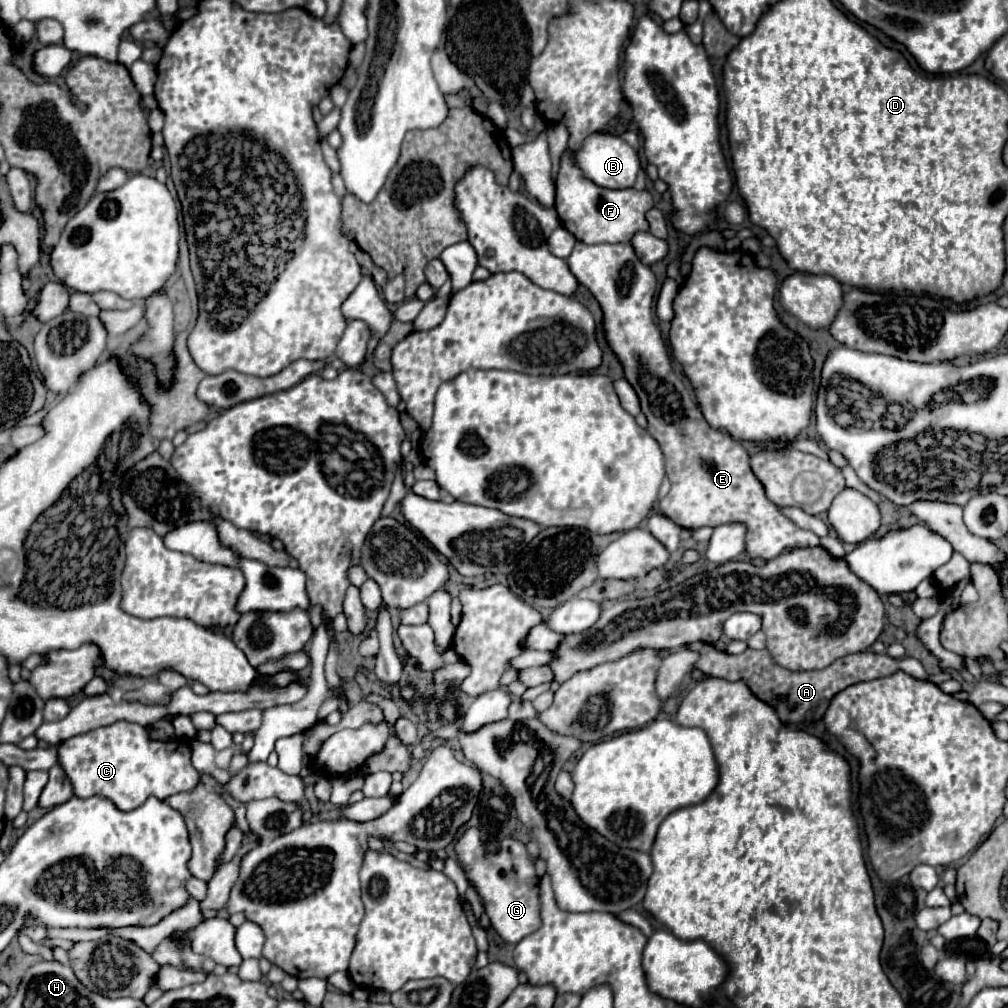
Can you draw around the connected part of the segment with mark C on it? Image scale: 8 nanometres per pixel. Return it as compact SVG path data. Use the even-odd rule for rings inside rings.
M113 722L109 726L95 728L85 734L77 734L57 748L57 764L69 778L73 786L73 794L77 798L91 798L91 796L105 796L109 798L119 810L129 812L139 808L149 796L157 800L167 800L179 792L189 792L201 782L201 774L191 764L191 740L187 738L173 738L173 742L153 740L149 730L141 724L133 722Z

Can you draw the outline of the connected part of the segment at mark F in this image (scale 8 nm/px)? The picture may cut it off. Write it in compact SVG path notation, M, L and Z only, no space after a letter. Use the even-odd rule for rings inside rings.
M565 150L559 162L557 174L557 200L555 210L559 214L561 224L585 244L601 244L601 242L629 242L635 232L645 232L645 210L653 208L653 196L643 190L637 192L635 188L627 190L607 190L585 178L583 170L575 162L575 152Z

